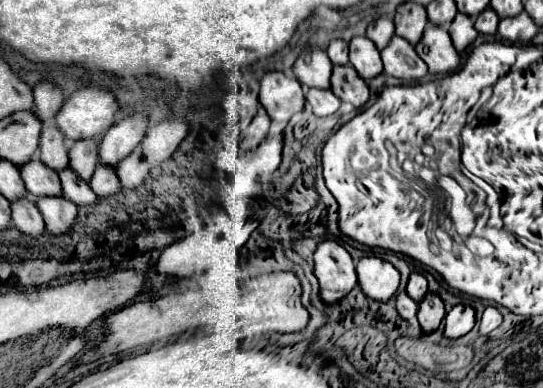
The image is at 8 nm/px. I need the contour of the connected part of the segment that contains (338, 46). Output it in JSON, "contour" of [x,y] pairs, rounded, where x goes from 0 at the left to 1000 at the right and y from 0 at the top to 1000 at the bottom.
{"contour":[[[628,101],[610,106],[610,116],[602,126],[602,142],[606,142],[606,152],[610,152],[613,168],[639,168],[643,162],[643,142],[639,137],[643,137],[643,121]]]}

